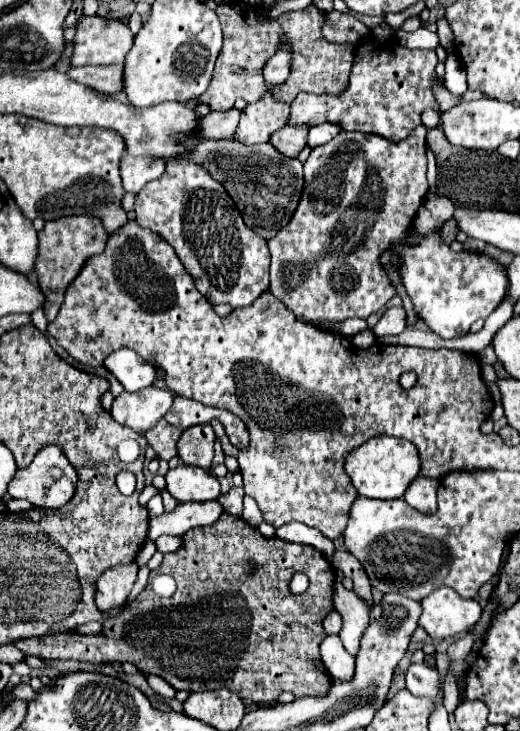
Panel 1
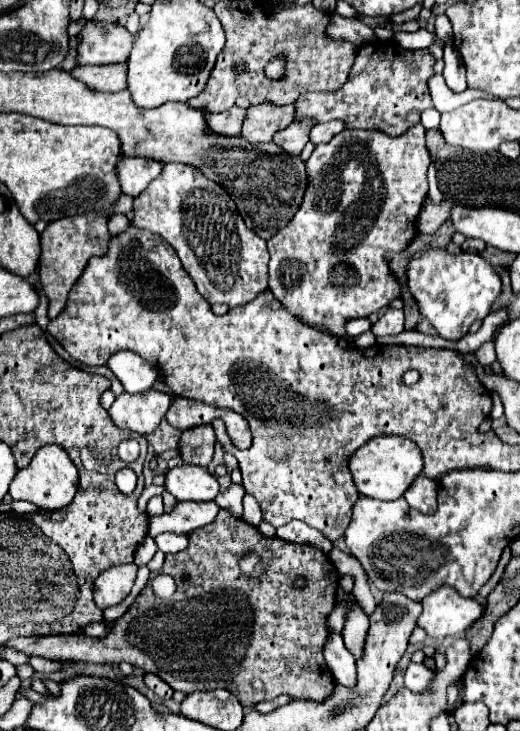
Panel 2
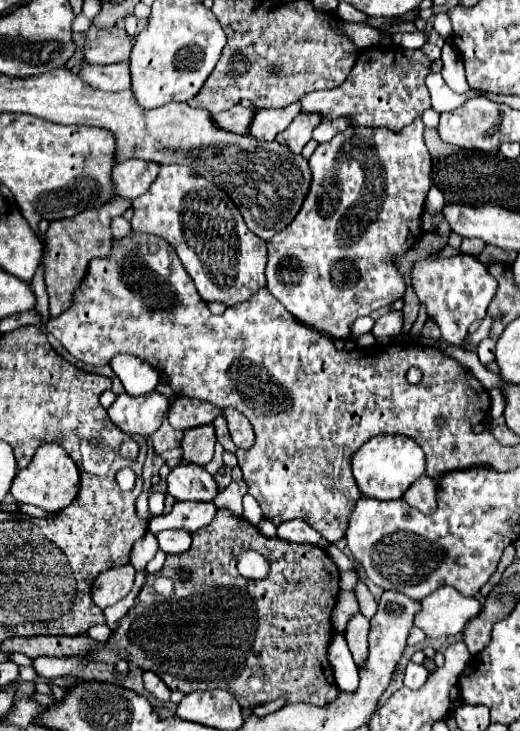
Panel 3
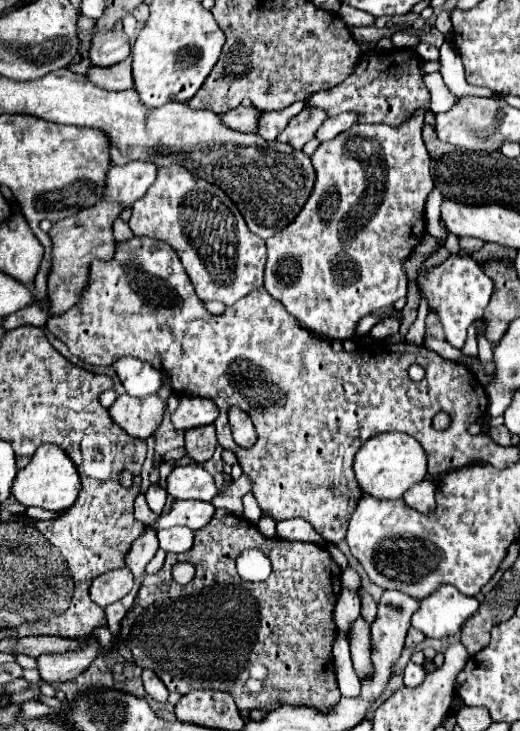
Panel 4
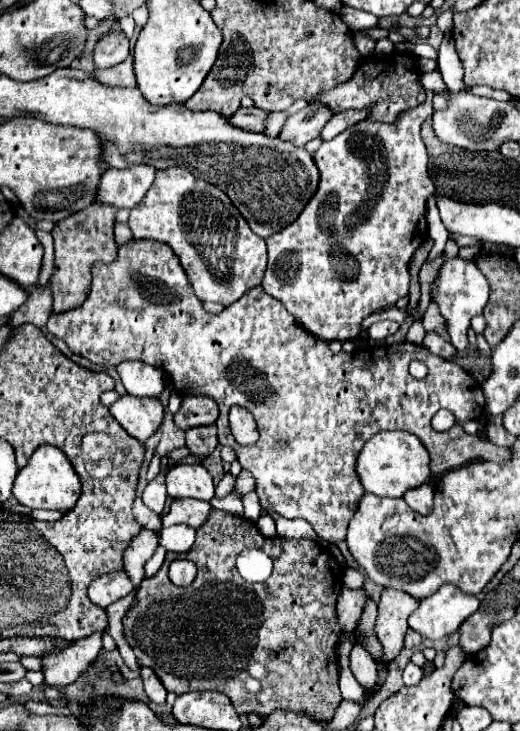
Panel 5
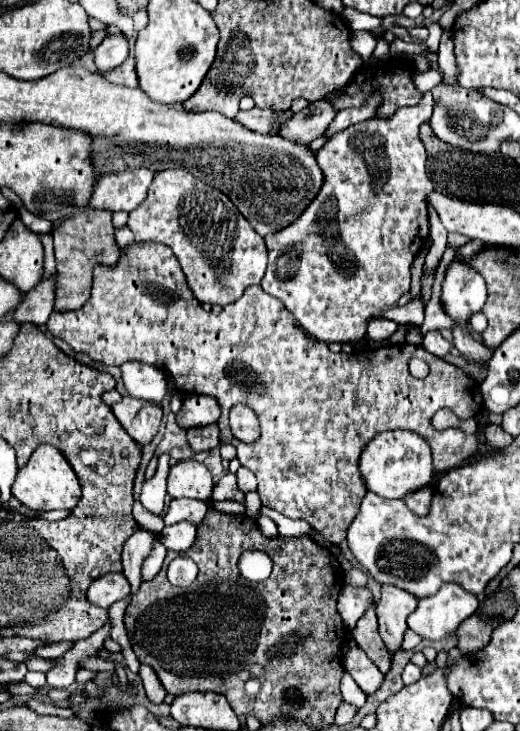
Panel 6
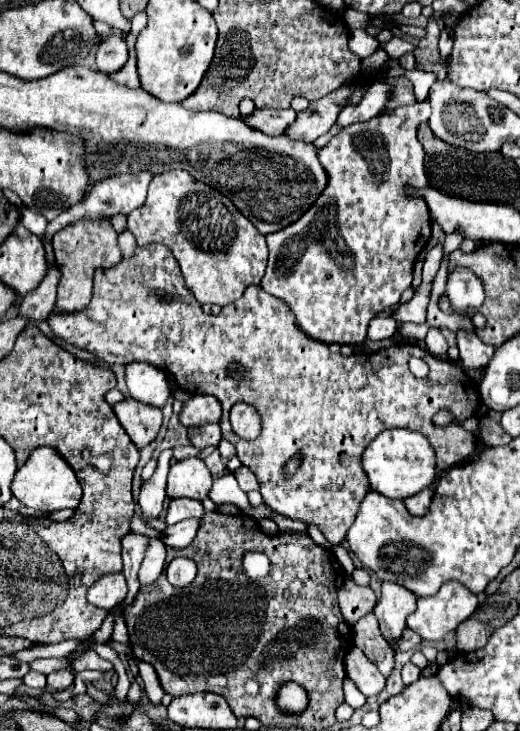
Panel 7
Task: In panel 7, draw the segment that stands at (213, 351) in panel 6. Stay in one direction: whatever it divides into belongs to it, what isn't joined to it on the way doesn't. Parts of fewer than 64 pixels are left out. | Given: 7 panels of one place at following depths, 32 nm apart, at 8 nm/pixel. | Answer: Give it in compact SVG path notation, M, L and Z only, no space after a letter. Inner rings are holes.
M148 244L148 248L138 246L136 252L130 258L122 258L116 268L96 270L90 304L82 312L52 314L48 326L56 336L80 350L88 350L100 362L146 362L170 372L176 384L186 392L216 396L222 404L222 438L236 446L238 460L256 474L264 504L288 518L316 524L334 546L346 538L358 506L370 490L360 456L382 430L408 428L424 434L436 452L436 468L440 472L460 464L478 448L476 436L466 432L460 422L476 414L480 408L480 392L478 384L470 380L460 366L436 358L416 344L382 348L366 354L366 358L362 354L352 354L350 358L332 354L328 344L312 340L298 328L292 310L282 300L264 292L260 286L248 286L244 296L224 306L218 316L206 314L192 292L184 288L184 276L180 276L176 258L162 244ZM410 356L422 358L430 366L426 378L420 380L412 376L408 370ZM236 402L246 402L260 414L262 434L252 442L238 438L230 428L228 414ZM442 408L450 410L458 418L458 424L436 428L432 416ZM292 458L300 458L300 466L294 474L286 474L284 468Z

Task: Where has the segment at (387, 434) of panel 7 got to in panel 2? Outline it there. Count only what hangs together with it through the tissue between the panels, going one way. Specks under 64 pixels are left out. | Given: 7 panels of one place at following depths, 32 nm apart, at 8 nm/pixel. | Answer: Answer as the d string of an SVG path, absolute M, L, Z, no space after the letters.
M376 436L360 446L348 460L350 474L354 484L362 496L378 498L378 500L396 500L400 498L408 486L420 476L422 472L422 454L418 446L400 436Z

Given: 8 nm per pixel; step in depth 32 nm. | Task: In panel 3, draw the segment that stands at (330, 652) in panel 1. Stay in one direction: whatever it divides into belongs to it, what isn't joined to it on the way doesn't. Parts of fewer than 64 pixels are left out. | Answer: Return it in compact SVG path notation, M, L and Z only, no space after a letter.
M342 634L332 636L328 644L328 662L332 664L338 688L344 692L354 692L358 688L358 670Z

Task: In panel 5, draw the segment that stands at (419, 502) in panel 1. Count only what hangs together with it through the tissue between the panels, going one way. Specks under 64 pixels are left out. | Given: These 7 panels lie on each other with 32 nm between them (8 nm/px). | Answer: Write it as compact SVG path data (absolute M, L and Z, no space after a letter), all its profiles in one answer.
M428 482L422 484L420 488L412 488L404 494L404 500L418 514L428 514L432 512L432 504L434 504L434 486Z

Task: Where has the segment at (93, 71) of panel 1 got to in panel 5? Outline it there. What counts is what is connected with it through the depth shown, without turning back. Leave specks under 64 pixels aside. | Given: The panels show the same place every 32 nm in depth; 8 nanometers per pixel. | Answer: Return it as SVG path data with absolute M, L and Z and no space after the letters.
M128 56L124 62L116 64L116 68L96 68L92 72L92 78L100 80L100 84L104 86L116 86L116 88L134 88L136 86L136 78L134 78L134 70L132 70L132 56Z

